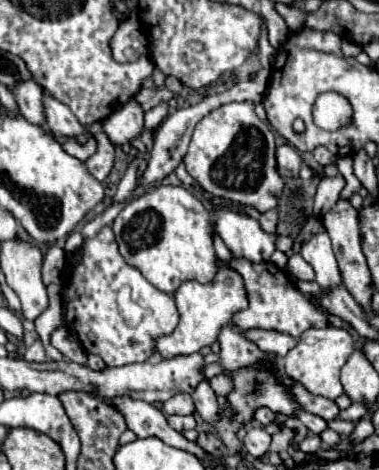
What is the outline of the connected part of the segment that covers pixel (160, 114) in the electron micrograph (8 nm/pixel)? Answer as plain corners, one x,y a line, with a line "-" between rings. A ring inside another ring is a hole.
161,101
159,105
155,105
153,109
149,109
145,113
145,125
151,127
151,129
157,129
159,123
169,115
169,103
167,101

